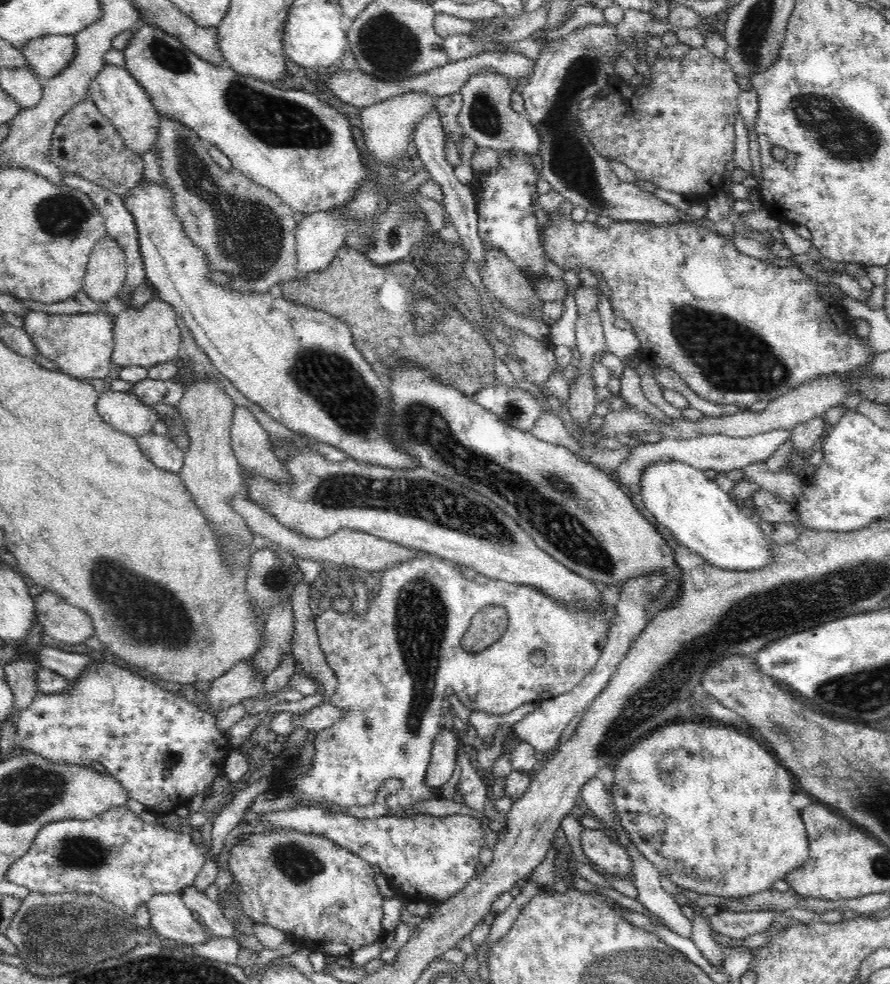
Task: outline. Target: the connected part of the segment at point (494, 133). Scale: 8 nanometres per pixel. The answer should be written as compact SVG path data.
M490 71L473 74L459 92L463 96L463 106L458 123L476 146L489 147L497 152L521 151L530 156L540 154L540 135L525 114L519 114L512 109L513 91L510 80L503 74Z

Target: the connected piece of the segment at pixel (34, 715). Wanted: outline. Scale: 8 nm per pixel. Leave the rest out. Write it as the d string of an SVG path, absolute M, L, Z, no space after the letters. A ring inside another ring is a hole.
M93 660L93 664L89 665L89 670L85 671L84 675L80 675L78 682L72 683L72 688L62 694L43 694L39 693L32 701L32 704L21 711L19 722L17 723L17 736L18 741L24 745L31 752L43 755L50 762L60 764L65 762L70 766L88 766L92 762L99 762L106 768L107 772L117 779L117 782L124 786L129 793L129 796L138 800L142 804L145 804L147 808L157 811L166 811L174 813L178 806L187 806L190 800L196 796L202 794L202 790L206 790L210 784L213 784L213 780L222 772L224 768L225 760L229 752L229 736L223 734L217 726L216 716L212 716L204 709L199 708L196 703L188 702L184 697L176 696L172 691L164 690L155 684L154 682L145 680L144 678L134 674L127 668L120 668L114 664L107 664L103 660Z

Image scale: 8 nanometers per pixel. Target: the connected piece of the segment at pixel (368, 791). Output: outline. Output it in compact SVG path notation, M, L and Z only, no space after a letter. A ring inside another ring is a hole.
M418 556L405 561L404 563L395 564L390 568L386 568L382 572L381 588L378 595L370 602L370 609L368 613L362 615L356 615L354 610L351 610L347 614L340 614L335 612L334 608L328 609L321 616L315 620L315 626L317 636L321 650L324 652L326 661L334 674L337 676L338 684L337 691L331 697L331 703L334 707L338 707L344 711L343 718L333 727L322 730L320 733L311 737L316 745L316 754L309 769L304 769L300 765L299 757L294 757L291 761L285 764L284 767L277 770L277 774L274 774L272 780L270 780L270 791L277 794L286 794L286 792L293 792L295 798L301 800L303 806L308 804L315 804L316 807L322 808L322 804L329 804L329 806L339 806L339 808L354 808L354 806L367 807L373 805L376 802L376 794L380 790L380 784L387 778L399 778L402 782L402 788L396 792L396 794L389 795L386 798L386 805L390 807L390 814L398 815L398 817L407 817L408 815L416 815L421 812L413 812L411 808L413 804L424 799L429 799L434 795L440 795L441 789L431 790L429 786L424 782L424 777L431 759L432 746L434 740L438 737L438 734L443 730L442 724L440 724L440 718L442 718L442 701L444 701L444 691L446 688L452 688L457 694L459 700L470 710L484 710L486 713L494 715L503 715L516 708L520 708L523 704L528 702L541 702L554 698L555 696L566 694L570 692L583 678L586 676L592 668L596 666L602 652L604 651L606 638L609 636L610 619L609 614L605 612L583 612L583 610L573 610L569 606L565 606L562 602L557 602L554 598L545 596L545 592L537 590L534 586L516 585L506 581L497 581L490 579L487 583L482 585L477 584L475 581L466 579L462 575L460 566L455 566L449 561L437 558L436 556ZM486 606L502 606L509 617L508 631L498 640L491 644L489 649L482 650L482 652L467 652L462 647L462 638L464 634L469 630L473 617L480 612L482 608ZM535 650L544 651L546 654L546 662L542 666L534 666L530 661L531 654Z

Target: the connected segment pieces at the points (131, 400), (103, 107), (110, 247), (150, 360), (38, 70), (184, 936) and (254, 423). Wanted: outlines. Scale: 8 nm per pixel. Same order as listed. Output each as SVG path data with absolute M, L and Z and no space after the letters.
M103 392L98 394L96 411L114 430L136 436L153 432L159 415L145 405L136 395L129 392Z
M104 65L90 83L88 98L116 128L129 150L141 156L153 148L160 131L159 113L154 109L146 91L125 67Z
M106 234L92 250L83 280L83 291L94 302L108 302L122 290L126 272L127 262L122 247Z
M158 296L140 308L126 308L114 320L114 352L112 362L122 368L150 368L160 362L175 361L182 340L180 315L175 308Z
M74 35L36 37L26 42L19 51L28 61L29 68L44 81L58 75L75 57L75 37Z
M179 893L155 894L147 902L147 908L150 913L150 926L152 926L159 935L159 939L154 940L158 942L160 947L185 950L181 946L177 946L177 944L183 943L192 945L208 941L206 933L204 932L204 927L194 917L192 911L185 905Z
M236 406L234 412L231 445L238 464L272 481L287 483L291 476L285 465L272 453L268 441L269 433L248 408Z

